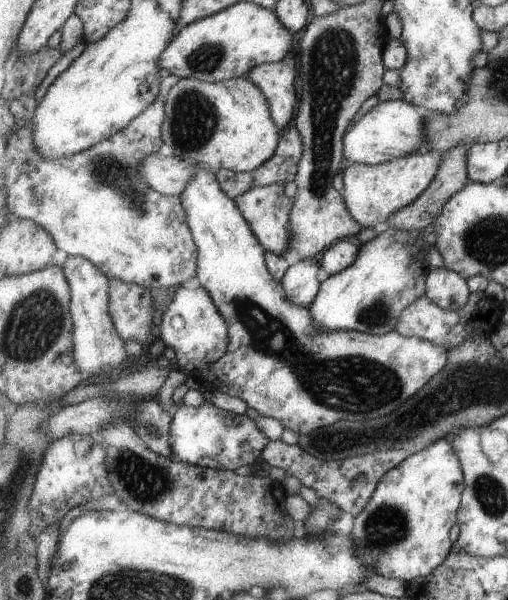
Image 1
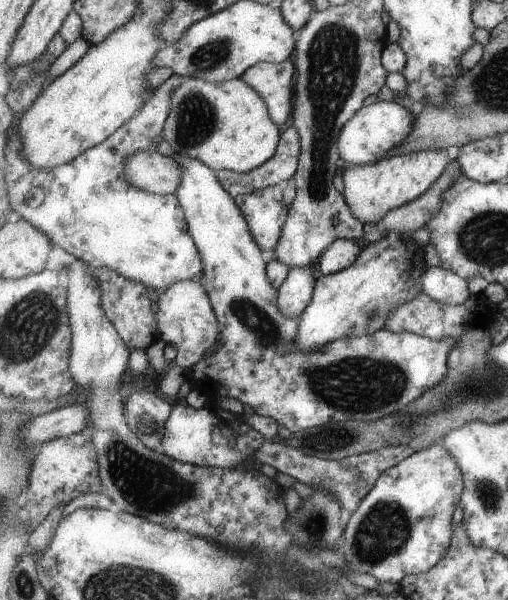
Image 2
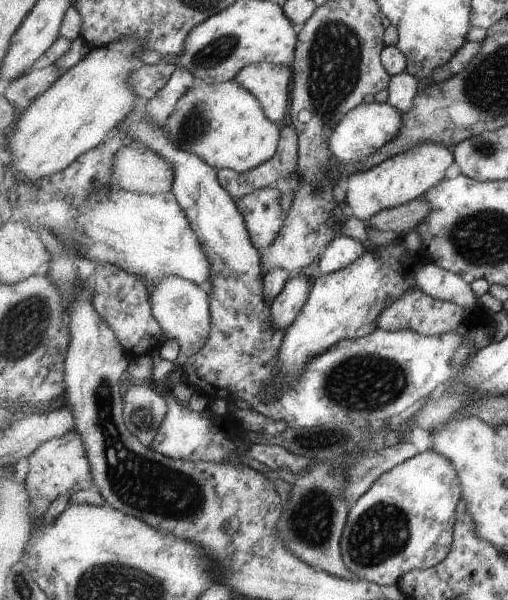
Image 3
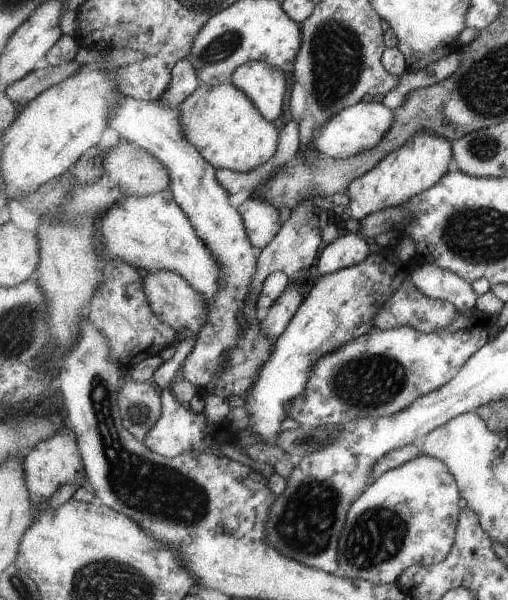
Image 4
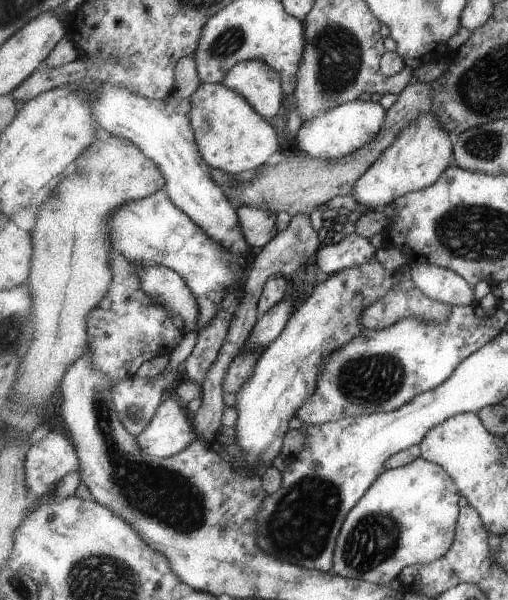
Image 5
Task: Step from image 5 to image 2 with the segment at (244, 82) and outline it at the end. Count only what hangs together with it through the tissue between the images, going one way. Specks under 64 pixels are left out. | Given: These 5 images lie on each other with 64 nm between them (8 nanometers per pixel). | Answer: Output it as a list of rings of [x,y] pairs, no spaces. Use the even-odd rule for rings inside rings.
[[[295,57],[278,64],[258,63],[242,76],[265,100],[269,115],[283,126],[295,109],[296,62]]]

